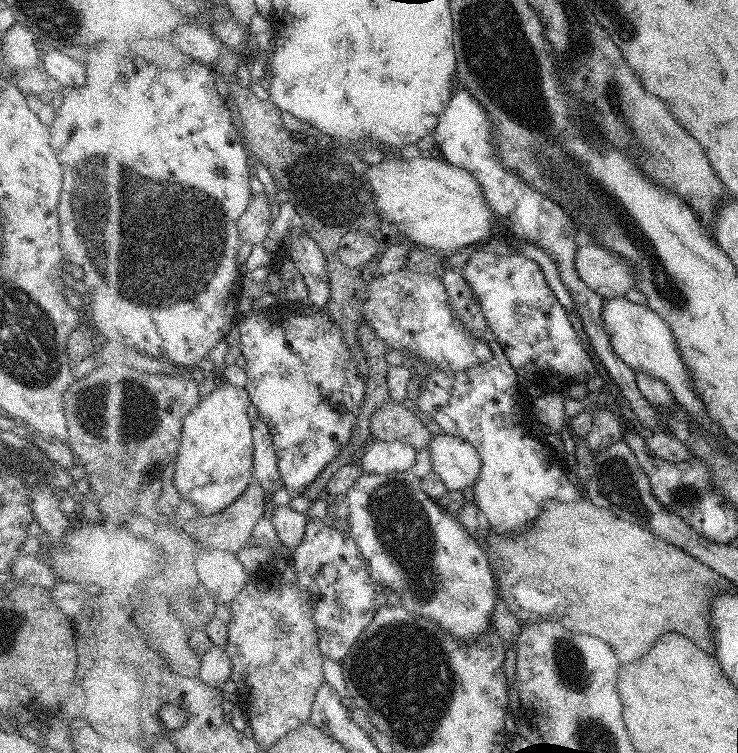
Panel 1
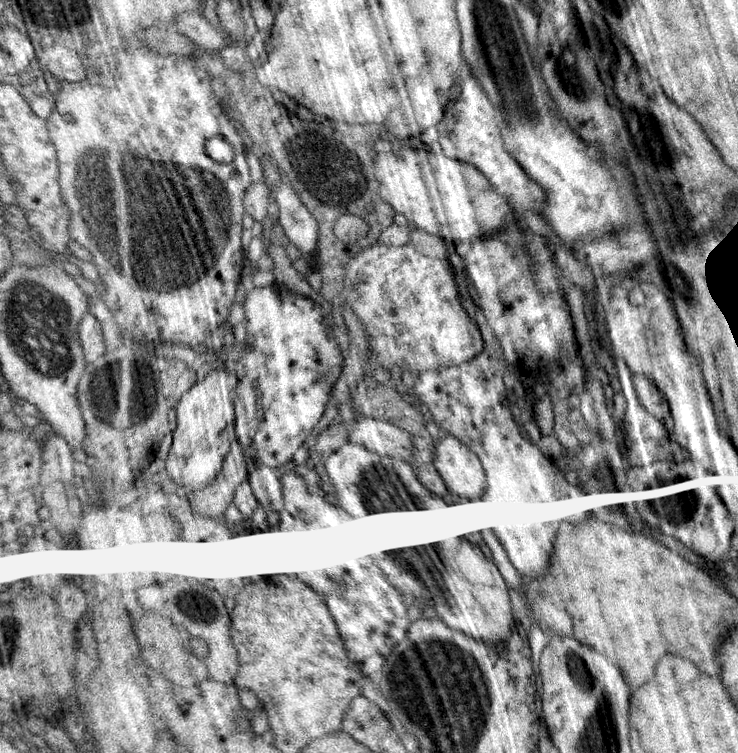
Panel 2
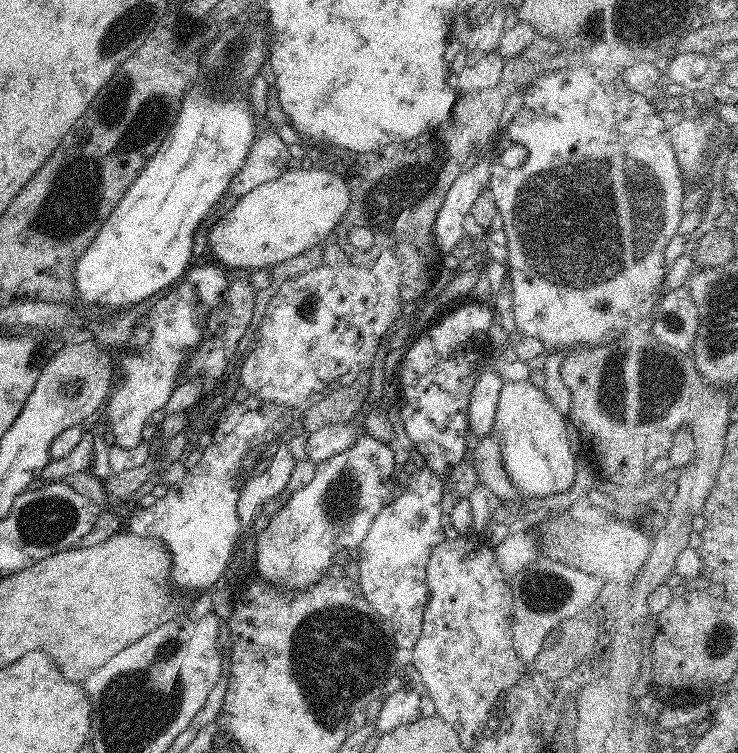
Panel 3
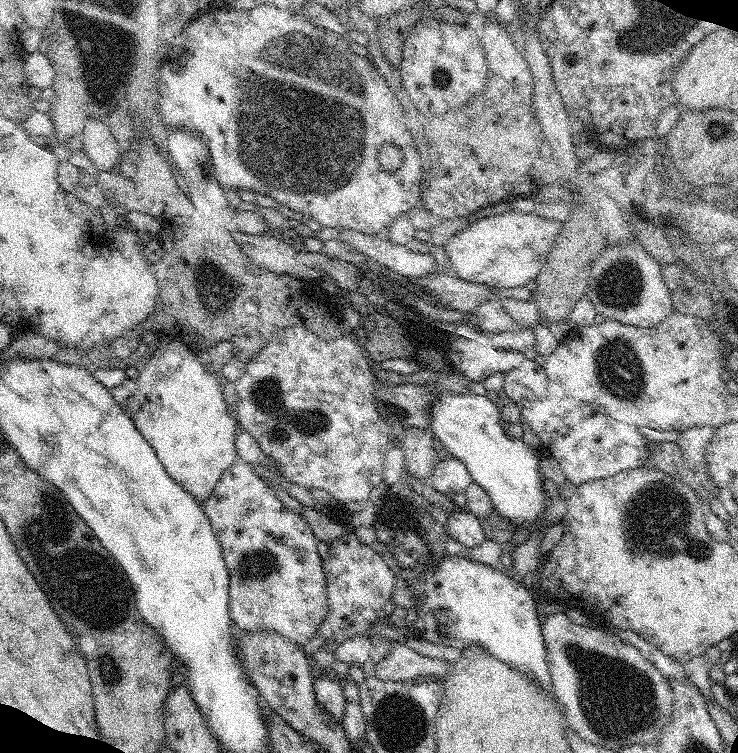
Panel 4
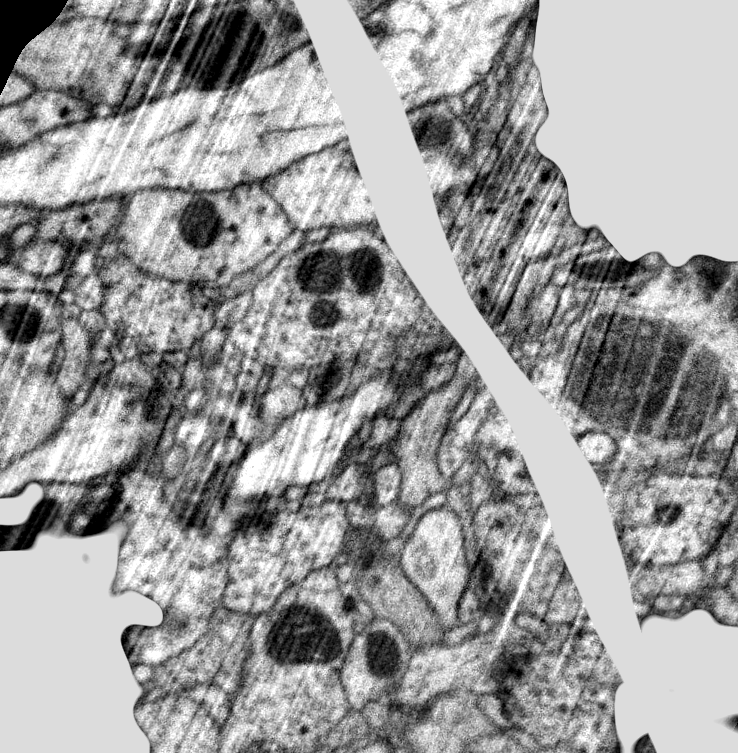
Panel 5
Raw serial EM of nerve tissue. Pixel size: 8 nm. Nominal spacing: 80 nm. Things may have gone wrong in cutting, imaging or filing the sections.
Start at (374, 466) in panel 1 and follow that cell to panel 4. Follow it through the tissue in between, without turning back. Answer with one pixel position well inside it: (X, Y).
(450, 477)

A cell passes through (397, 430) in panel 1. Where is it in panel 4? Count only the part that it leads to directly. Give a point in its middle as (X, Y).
(421, 449)

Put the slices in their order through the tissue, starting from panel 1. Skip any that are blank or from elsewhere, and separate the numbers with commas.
1, 2, 3, 4, 5

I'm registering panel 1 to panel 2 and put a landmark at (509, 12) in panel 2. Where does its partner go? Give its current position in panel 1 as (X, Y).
(507, 12)

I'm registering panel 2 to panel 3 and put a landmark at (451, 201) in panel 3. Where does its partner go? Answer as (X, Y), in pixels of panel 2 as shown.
(291, 193)

